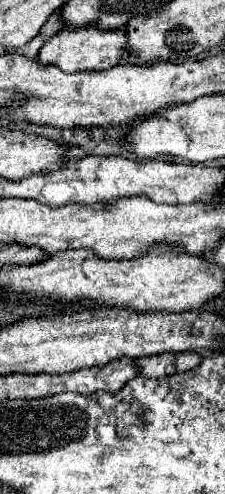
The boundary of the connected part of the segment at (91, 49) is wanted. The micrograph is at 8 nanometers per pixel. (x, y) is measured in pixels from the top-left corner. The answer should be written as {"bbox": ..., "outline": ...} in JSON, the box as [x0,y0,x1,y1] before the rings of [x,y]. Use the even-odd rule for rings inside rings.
{"bbox":[38,24,128,72],"outline":[[[94,24],[82,26],[82,28],[62,28],[58,34],[54,34],[38,54],[38,60],[42,64],[54,64],[66,72],[82,72],[82,70],[106,70],[116,64],[120,64],[128,50],[126,50],[126,28],[116,30],[100,30]]]}

